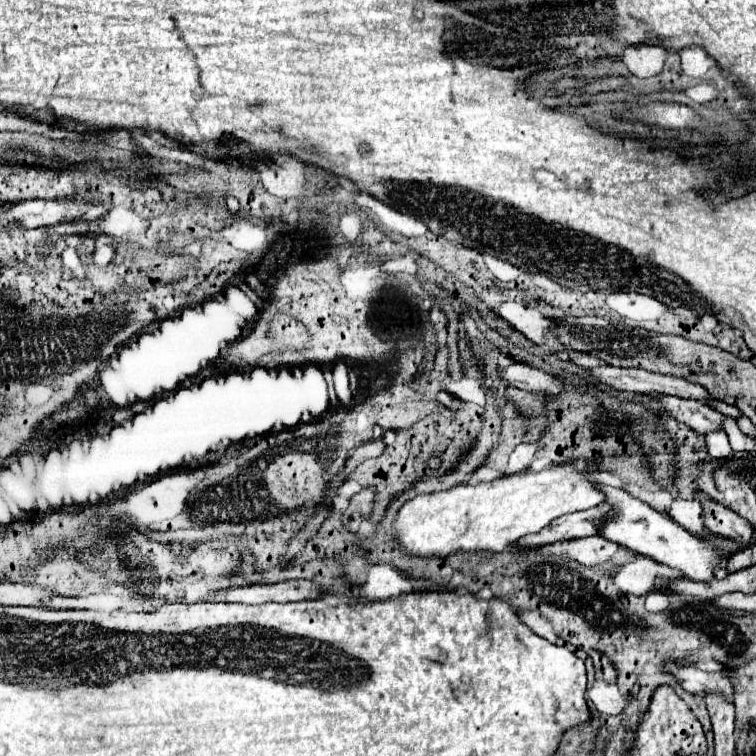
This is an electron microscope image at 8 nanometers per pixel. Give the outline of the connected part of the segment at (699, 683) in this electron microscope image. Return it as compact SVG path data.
M671 663L665 669L671 671L675 681L693 695L705 695L707 691L717 691L717 693L725 695L727 699L733 699L733 685L723 675L723 671L707 673L707 671L701 671L695 667L677 667Z

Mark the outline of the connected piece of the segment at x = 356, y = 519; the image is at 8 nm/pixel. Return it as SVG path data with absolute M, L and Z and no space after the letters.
M371 489L359 491L359 493L351 499L351 503L349 503L349 507L347 507L345 515L343 515L343 525L345 525L349 531L357 533L361 521L365 521L365 519L371 517L373 503L375 503L375 491L371 491Z

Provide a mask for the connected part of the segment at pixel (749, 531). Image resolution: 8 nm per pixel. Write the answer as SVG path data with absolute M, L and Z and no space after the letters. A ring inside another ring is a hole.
M703 499L701 507L703 507L703 521L709 531L713 531L721 537L733 539L741 547L751 547L755 543L753 527L749 525L749 521L745 521L737 513L731 513L731 509L727 509L711 499Z

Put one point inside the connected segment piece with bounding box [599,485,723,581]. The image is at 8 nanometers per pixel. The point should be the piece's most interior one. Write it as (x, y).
(633, 524)

